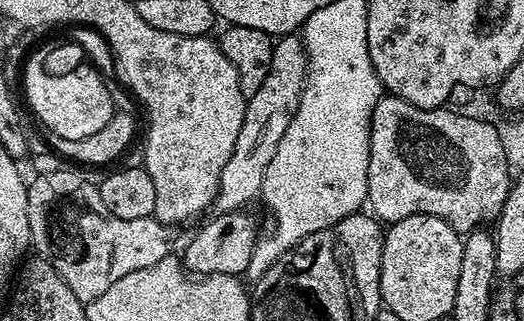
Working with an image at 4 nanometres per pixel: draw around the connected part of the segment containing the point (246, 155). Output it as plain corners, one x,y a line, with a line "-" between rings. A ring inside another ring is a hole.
297,34
283,35
272,49
272,69
268,69
268,77
260,85
257,93
246,100
244,125
240,125
240,137
236,137
236,149
232,149
232,157
224,164
224,173
220,173
220,185
216,189
213,210
219,215
241,211
249,208
250,202
257,200
262,194
264,173
268,173
268,165
272,165
272,157
276,157
276,149
280,146
280,137
284,137
288,124
298,108
302,96
302,86
306,84
306,50

